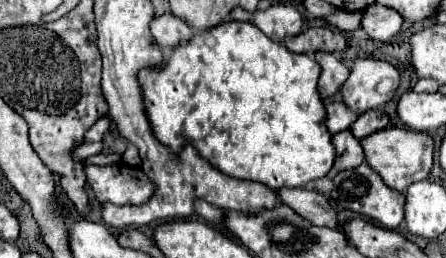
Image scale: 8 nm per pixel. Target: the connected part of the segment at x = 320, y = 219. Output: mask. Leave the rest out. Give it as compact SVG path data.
M284 188L282 192L278 192L278 196L286 206L290 206L294 212L310 220L312 224L334 230L340 228L336 210L328 204L328 200L320 192L306 188Z

